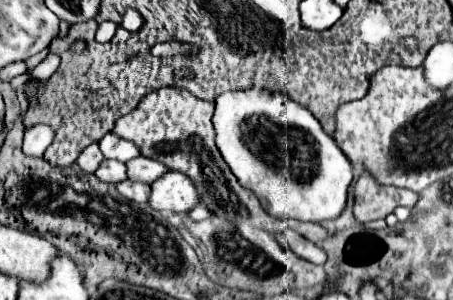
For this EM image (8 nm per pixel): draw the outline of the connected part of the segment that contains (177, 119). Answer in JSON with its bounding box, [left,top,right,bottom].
[114,87,288,233]

